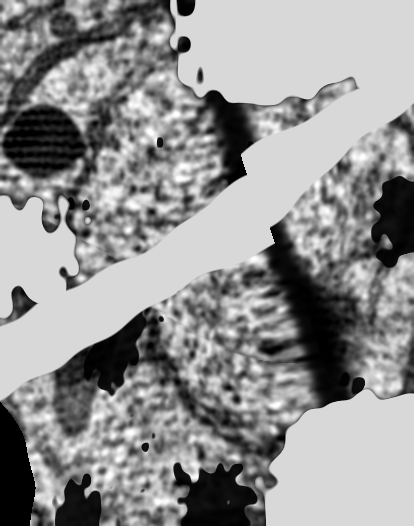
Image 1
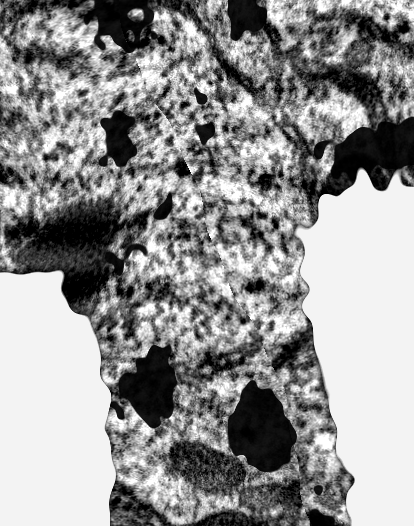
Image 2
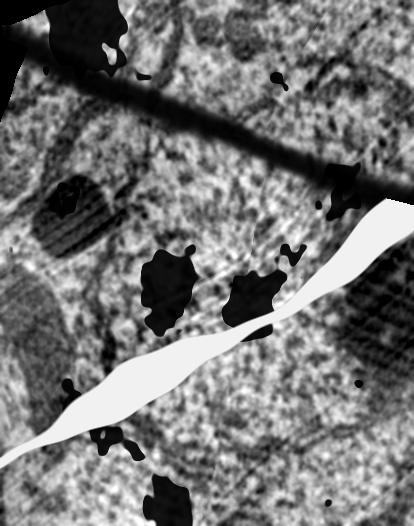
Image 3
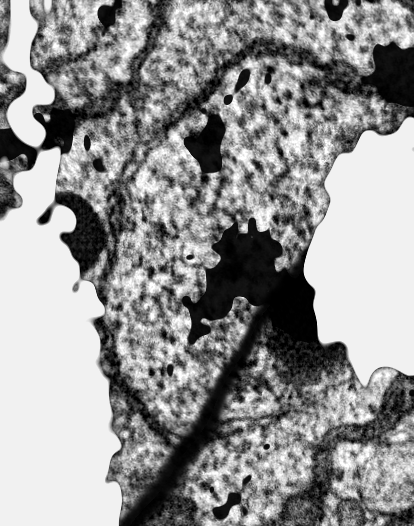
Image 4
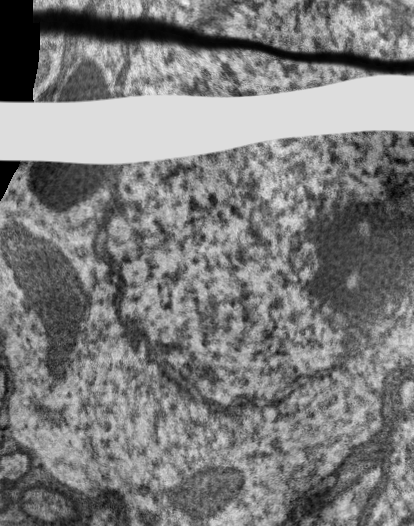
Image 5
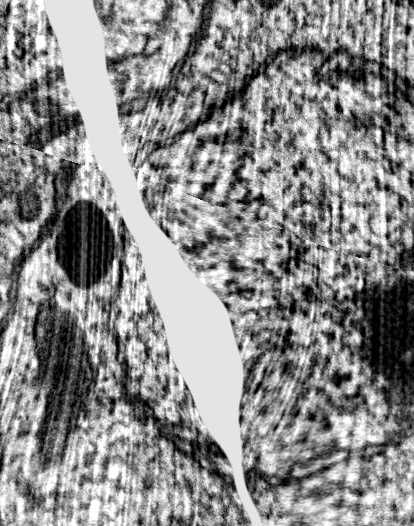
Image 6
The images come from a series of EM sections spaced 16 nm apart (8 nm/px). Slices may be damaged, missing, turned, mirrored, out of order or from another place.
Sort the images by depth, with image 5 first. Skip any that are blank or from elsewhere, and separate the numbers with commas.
5, 3, 6, 1, 4, 2

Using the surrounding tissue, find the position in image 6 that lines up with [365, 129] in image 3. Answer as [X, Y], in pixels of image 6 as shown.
[370, 111]

